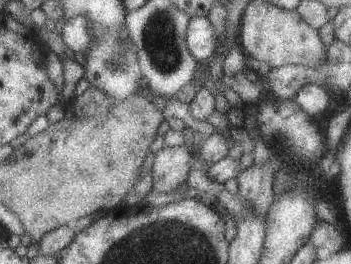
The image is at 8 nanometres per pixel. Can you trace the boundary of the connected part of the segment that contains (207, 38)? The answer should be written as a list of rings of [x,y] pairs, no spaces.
[[[191,17],[187,36],[189,50],[198,61],[209,60],[217,52],[218,44],[209,18]]]

